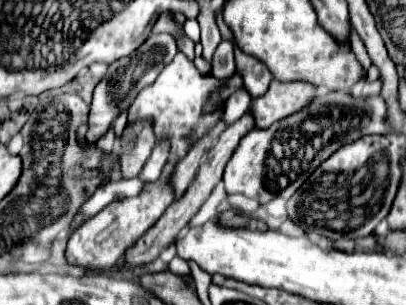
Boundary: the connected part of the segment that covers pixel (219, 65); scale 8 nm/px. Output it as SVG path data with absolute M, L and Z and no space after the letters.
M222 40L214 62L212 62L212 74L220 80L230 80L236 74L236 62L234 62L234 46L230 40Z

